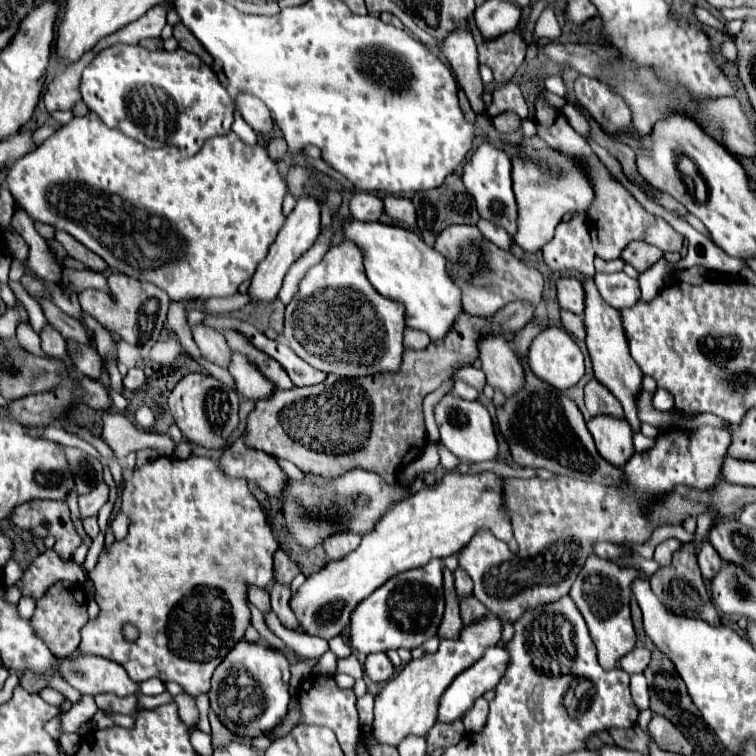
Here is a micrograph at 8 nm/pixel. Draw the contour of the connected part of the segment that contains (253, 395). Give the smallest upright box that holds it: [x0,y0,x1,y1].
[228,352,276,400]

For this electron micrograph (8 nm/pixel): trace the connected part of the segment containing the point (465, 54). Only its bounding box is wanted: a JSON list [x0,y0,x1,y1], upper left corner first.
[438,28,492,122]

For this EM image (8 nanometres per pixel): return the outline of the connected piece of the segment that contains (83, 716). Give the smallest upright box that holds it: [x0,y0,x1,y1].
[60,696,98,734]

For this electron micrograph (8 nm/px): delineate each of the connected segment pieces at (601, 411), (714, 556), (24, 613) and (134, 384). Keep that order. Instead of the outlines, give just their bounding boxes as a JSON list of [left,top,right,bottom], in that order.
[[584,378,626,420],[698,542,722,582],[18,596,36,618],[123,368,146,391]]

